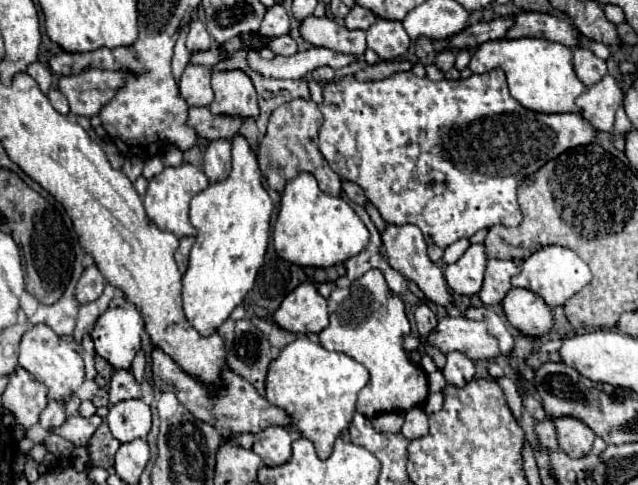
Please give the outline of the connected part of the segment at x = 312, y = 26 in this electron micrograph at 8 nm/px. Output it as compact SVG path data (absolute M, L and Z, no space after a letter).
M307 16L299 24L299 32L301 38L313 46L331 48L335 52L351 52L355 56L363 56L365 52L365 32L349 30L329 16Z

